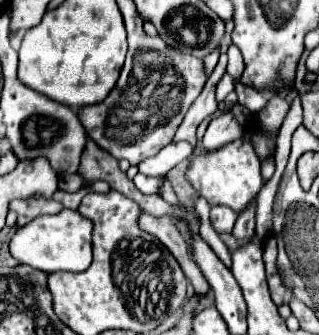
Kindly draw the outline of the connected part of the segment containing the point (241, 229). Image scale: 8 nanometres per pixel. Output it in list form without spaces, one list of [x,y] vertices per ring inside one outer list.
[[[252,201],[244,211],[238,213],[238,219],[236,219],[236,225],[234,225],[234,231],[232,231],[238,239],[252,239],[254,215],[256,215],[256,201]]]

